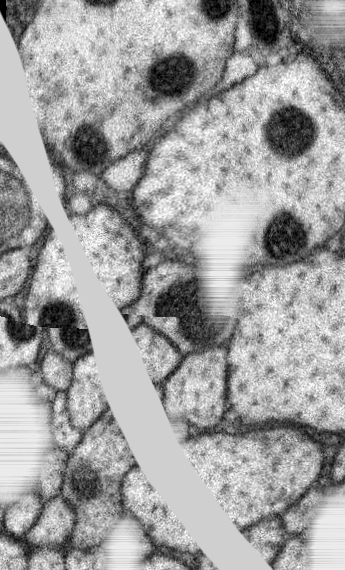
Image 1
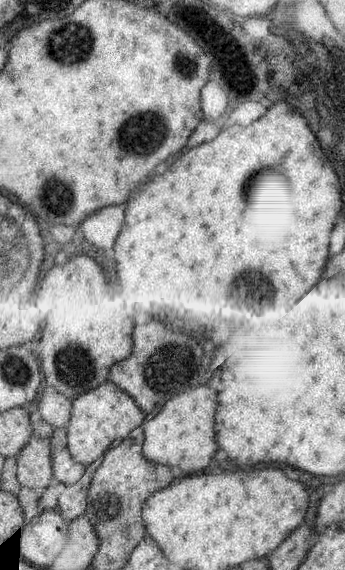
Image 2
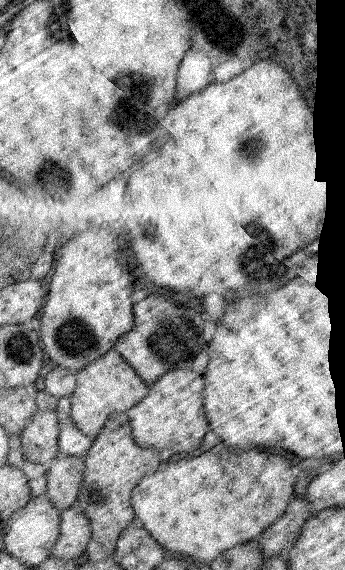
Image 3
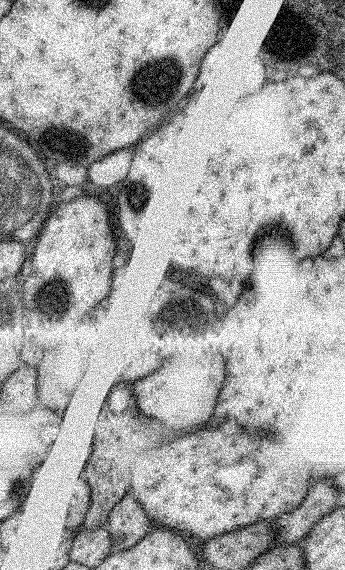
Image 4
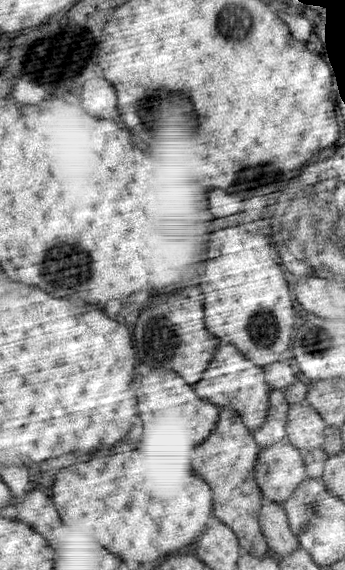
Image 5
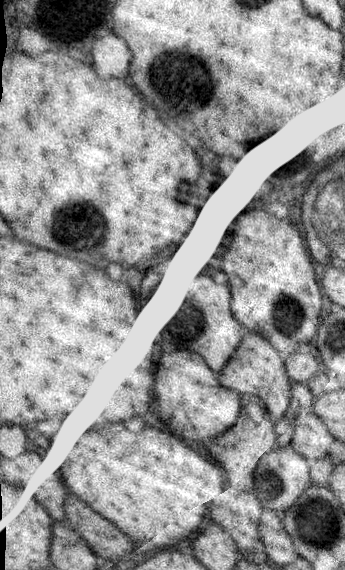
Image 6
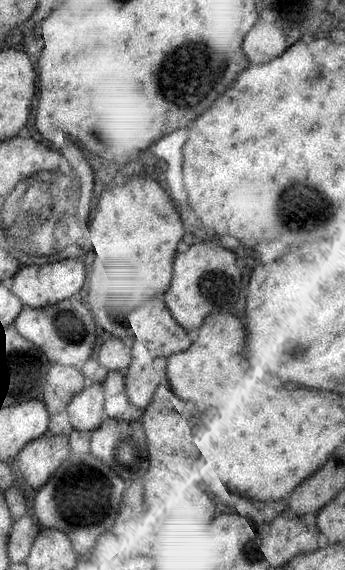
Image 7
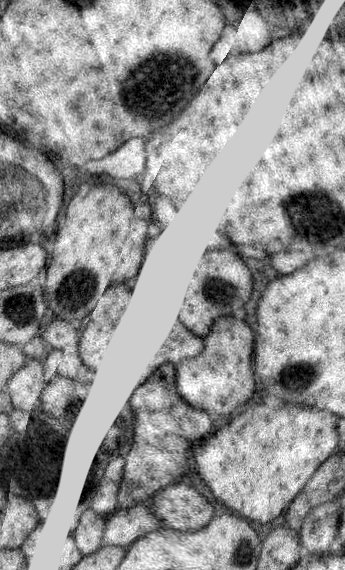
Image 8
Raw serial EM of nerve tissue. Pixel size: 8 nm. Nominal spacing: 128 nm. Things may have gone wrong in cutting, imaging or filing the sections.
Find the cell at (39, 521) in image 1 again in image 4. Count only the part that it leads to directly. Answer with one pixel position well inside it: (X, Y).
(77, 496)

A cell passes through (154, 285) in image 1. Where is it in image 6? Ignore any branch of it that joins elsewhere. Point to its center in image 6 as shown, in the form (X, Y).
(195, 316)

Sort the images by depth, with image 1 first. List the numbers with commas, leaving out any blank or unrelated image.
1, 2, 3, 4, 5, 6, 7, 8

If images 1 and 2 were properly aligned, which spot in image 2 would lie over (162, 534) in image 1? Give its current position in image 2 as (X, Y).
(178, 560)

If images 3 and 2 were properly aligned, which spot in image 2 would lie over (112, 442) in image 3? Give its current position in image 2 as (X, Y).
(128, 452)

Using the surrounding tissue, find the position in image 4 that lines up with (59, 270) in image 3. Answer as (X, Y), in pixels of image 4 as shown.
(44, 235)

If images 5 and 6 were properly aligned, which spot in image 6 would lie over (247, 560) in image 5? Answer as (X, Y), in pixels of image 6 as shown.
(249, 569)

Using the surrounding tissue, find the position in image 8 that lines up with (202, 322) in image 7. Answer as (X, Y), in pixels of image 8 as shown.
(213, 333)

